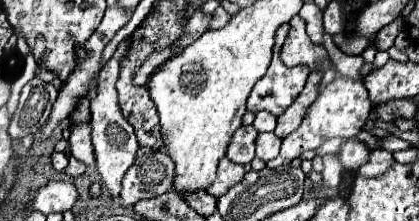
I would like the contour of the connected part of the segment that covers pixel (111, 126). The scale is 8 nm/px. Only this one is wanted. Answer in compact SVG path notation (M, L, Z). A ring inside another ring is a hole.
M129 39L121 41L117 53L107 61L107 65L99 71L99 87L97 87L97 97L91 101L91 137L93 137L93 147L95 147L95 159L97 159L97 171L109 191L109 197L113 201L119 199L119 191L121 191L121 179L125 175L125 171L129 169L129 165L135 161L137 155L137 139L133 133L133 127L127 123L127 119L123 117L119 103L117 103L117 91L115 91L115 81L119 77L119 61L123 57L123 53L129 47Z

